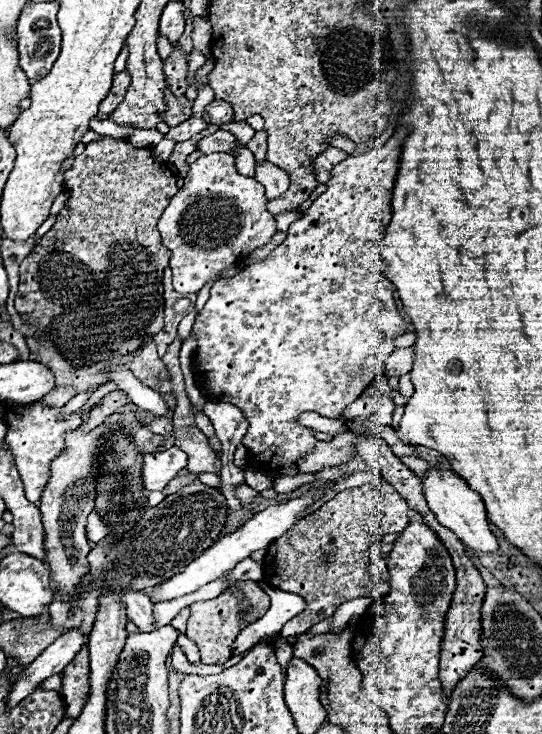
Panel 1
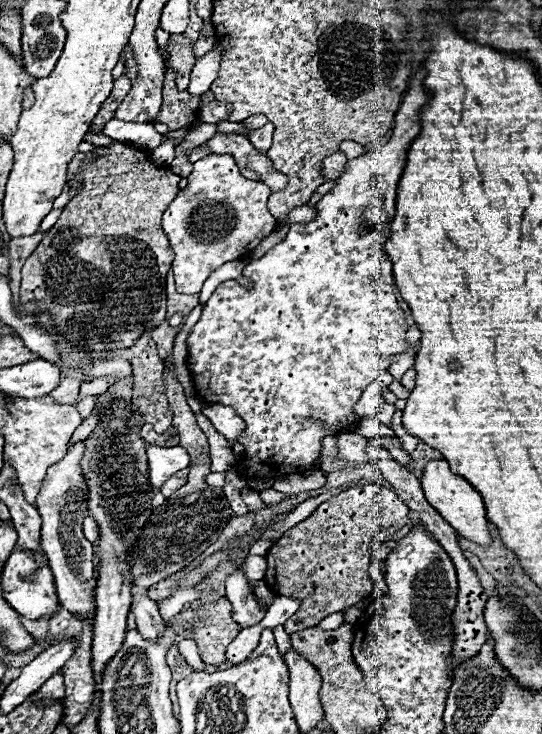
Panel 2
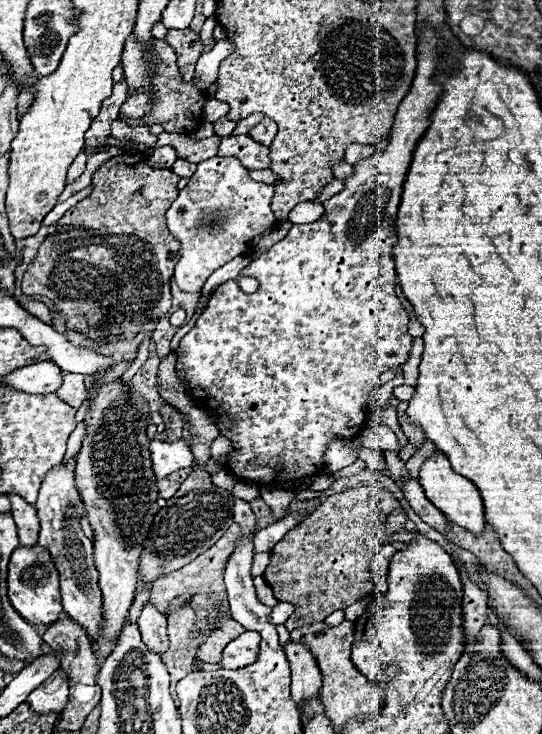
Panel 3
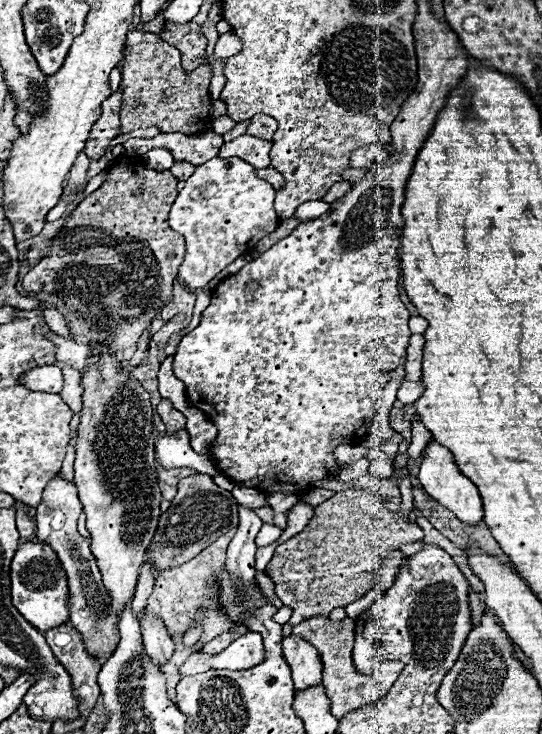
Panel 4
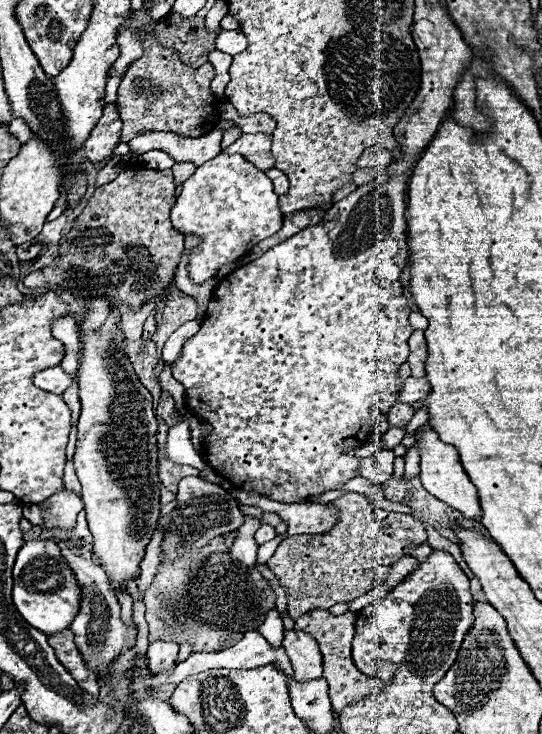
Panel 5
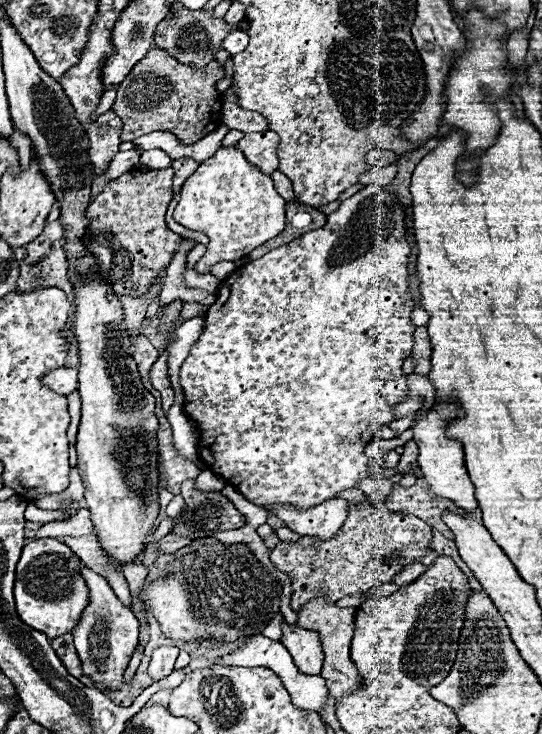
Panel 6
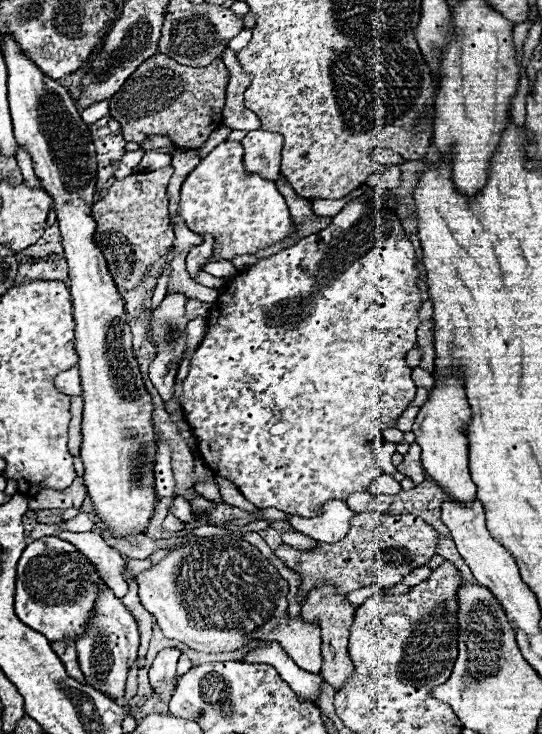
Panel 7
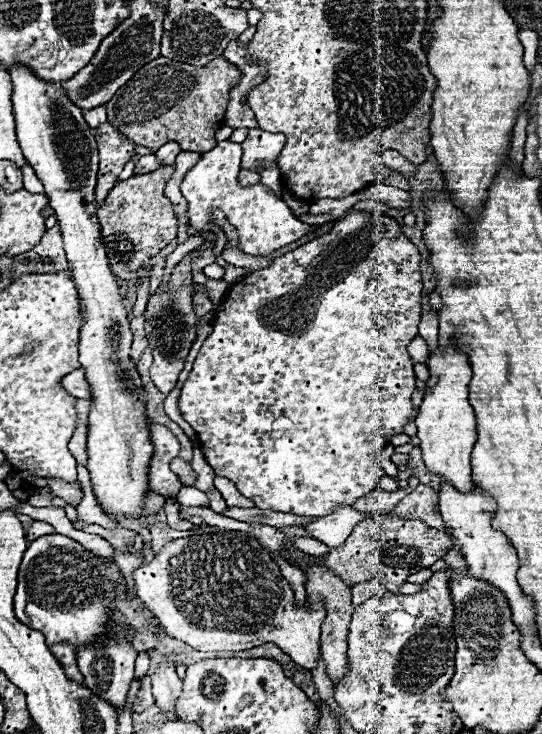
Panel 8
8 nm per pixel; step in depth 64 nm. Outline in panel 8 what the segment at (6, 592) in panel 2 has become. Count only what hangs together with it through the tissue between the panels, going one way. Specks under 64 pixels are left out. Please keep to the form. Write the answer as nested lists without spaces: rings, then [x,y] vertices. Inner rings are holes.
[[[48,534],[48,536],[32,540],[24,552],[20,572],[18,572],[18,590],[14,596],[14,612],[16,612],[16,618],[22,620],[26,626],[42,632],[46,636],[48,646],[52,646],[56,642],[70,642],[72,646],[78,648],[80,644],[94,642],[96,636],[102,638],[108,632],[108,618],[110,616],[106,616],[104,608],[106,608],[106,602],[116,602],[114,604],[116,610],[120,610],[128,618],[128,624],[136,630],[136,636],[132,642],[134,648],[138,652],[142,652],[142,650],[150,652],[154,648],[156,632],[158,632],[156,620],[138,598],[126,600],[126,594],[118,596],[116,594],[118,582],[124,582],[124,578],[122,578],[116,564],[106,564],[104,560],[100,560],[94,554],[90,554],[88,550],[84,550],[78,542],[74,542],[62,534]]]

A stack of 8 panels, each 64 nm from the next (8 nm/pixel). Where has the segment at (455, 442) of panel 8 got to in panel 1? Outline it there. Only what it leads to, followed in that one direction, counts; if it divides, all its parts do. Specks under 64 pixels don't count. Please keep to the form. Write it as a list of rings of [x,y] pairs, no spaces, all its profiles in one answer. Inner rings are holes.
[[[432,468],[428,476],[424,478],[424,496],[430,506],[430,510],[436,514],[436,520],[450,528],[456,538],[468,548],[476,552],[498,552],[498,540],[490,530],[488,518],[486,518],[486,508],[478,492],[474,492],[460,476],[456,476],[450,470],[440,470]]]

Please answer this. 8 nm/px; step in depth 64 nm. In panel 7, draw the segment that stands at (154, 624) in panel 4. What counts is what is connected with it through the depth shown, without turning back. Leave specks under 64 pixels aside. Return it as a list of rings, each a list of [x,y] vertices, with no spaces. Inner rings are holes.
[[[164,648],[158,652],[158,656],[154,658],[154,662],[150,666],[150,684],[156,690],[156,694],[160,694],[166,702],[170,700],[170,696],[176,688],[170,682],[176,676],[176,662],[178,662],[180,654],[182,652],[176,648]]]

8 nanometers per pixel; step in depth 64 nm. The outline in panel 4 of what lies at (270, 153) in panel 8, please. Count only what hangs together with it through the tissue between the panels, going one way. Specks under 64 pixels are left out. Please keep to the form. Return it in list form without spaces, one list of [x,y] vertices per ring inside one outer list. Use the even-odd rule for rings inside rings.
[[[242,134],[226,144],[222,144],[220,154],[218,156],[240,156],[242,160],[248,160],[248,164],[252,164],[254,168],[268,168],[270,166],[270,142],[250,136],[250,134]]]

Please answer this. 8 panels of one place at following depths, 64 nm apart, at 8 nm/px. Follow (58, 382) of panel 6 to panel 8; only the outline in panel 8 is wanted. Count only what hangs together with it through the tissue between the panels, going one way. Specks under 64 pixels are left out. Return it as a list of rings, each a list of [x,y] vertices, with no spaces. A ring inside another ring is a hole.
[[[82,368],[72,370],[70,374],[66,374],[66,376],[62,378],[62,386],[66,388],[68,394],[72,394],[72,396],[76,396],[76,398],[84,398],[84,400],[90,398],[88,382],[86,382],[86,378],[84,378]]]

